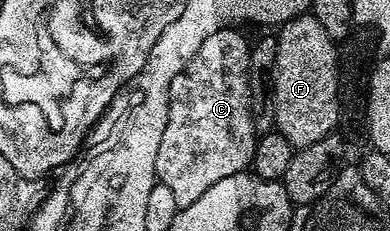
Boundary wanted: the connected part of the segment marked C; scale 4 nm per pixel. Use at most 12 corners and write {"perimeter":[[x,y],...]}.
{"perimeter":[[215,31],[171,83],[158,182],[178,209],[250,168],[250,48]]}

